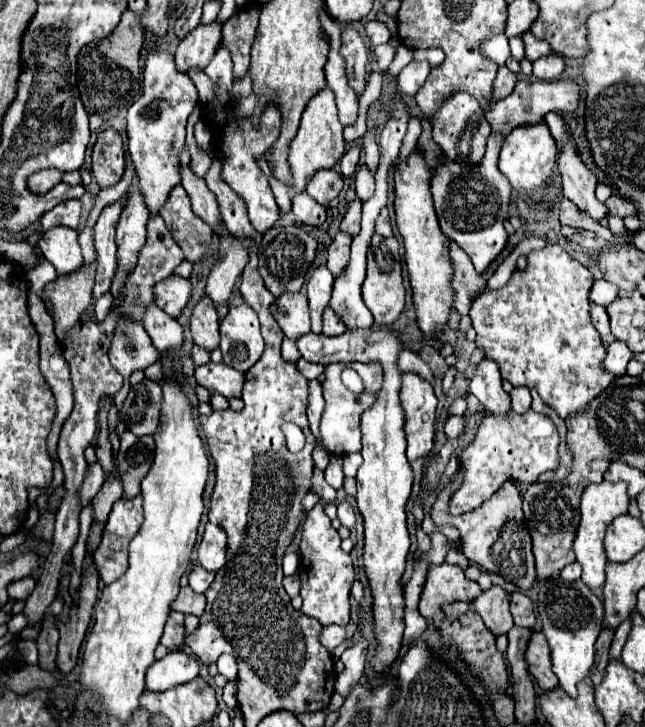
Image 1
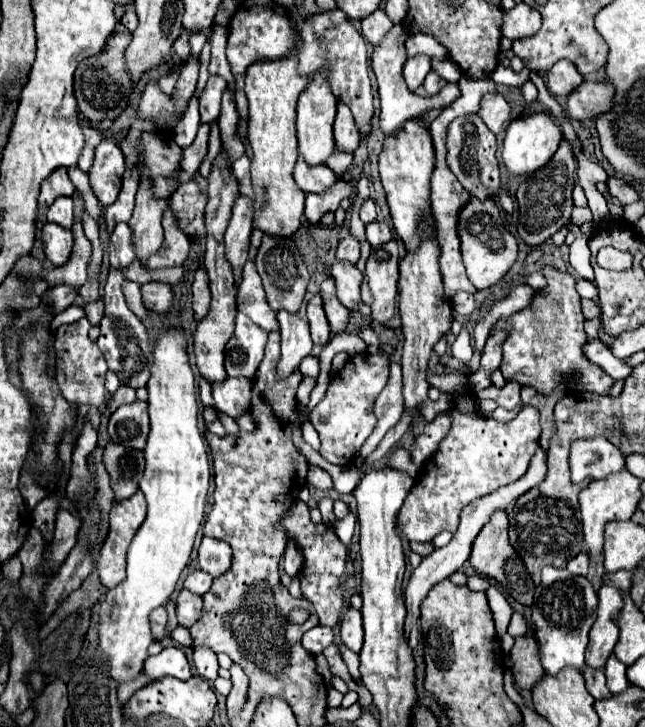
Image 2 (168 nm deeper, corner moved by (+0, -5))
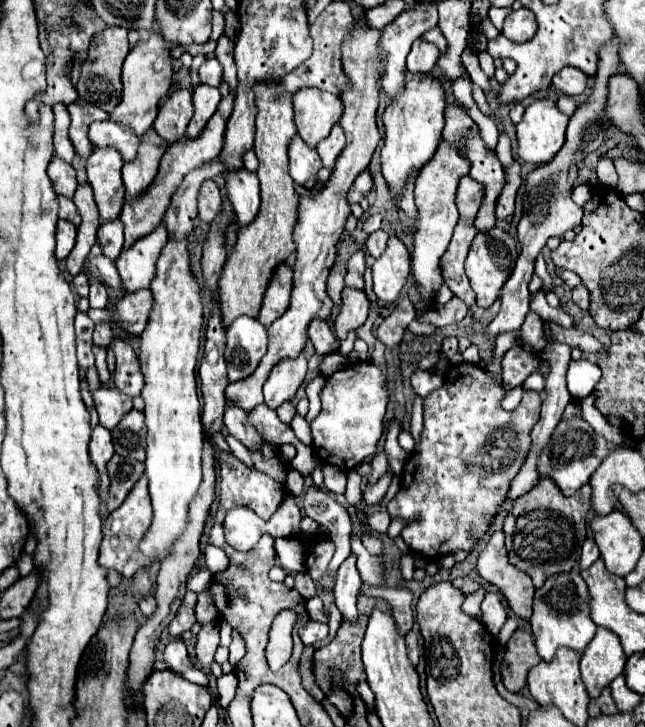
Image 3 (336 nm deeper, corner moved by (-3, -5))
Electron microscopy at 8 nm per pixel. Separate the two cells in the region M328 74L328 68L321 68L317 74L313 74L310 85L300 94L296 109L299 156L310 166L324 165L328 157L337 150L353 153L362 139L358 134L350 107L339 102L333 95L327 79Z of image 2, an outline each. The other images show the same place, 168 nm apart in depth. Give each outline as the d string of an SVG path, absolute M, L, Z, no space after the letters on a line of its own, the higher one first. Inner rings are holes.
M321 68L317 74L313 74L310 85L300 94L296 109L299 156L304 158L310 166L324 165L328 157L337 151L333 125L337 114L337 103L339 101L331 91L329 80L327 79L328 74L328 68Z
M337 103L337 114L333 125L337 150L353 153L361 142L350 107Z

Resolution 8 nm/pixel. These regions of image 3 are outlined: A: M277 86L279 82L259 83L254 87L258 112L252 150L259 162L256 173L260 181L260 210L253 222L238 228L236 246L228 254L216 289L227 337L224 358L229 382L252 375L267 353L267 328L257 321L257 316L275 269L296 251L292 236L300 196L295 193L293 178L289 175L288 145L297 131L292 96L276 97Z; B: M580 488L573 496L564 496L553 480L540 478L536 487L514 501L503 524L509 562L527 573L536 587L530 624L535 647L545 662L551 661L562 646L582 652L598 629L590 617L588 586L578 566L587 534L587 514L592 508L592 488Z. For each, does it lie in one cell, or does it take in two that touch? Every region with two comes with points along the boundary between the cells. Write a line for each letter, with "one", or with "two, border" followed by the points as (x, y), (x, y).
A: two, border (256, 318), (247, 314), (241, 314), (226, 330)
B: two, border (578, 569), (574, 568), (551, 574), (536, 588)

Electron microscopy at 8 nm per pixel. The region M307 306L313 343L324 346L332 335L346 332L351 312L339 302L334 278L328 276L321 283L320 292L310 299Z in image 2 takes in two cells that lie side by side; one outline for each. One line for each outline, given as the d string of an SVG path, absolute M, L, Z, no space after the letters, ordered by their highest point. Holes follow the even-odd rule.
M328 276L327 279L321 283L319 293L322 294L323 308L329 321L331 334L337 335L346 332L351 312L339 302L334 278Z
M316 293L308 303L307 321L310 325L312 342L317 345L329 342L332 334L329 327L329 321L323 308L323 299L321 293Z

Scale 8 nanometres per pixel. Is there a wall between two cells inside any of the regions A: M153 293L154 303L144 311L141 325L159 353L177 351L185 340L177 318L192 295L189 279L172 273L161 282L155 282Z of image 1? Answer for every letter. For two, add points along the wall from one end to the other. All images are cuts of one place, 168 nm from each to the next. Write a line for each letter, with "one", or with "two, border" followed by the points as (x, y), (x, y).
A: two, border (154, 303), (165, 311), (176, 319)

